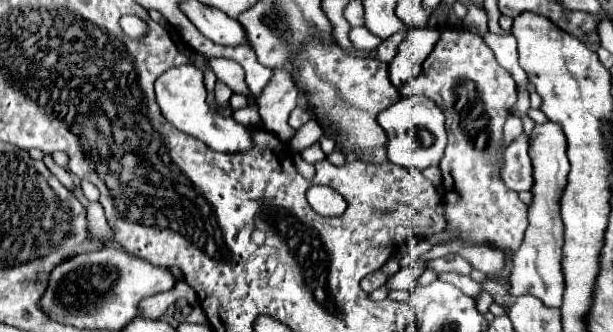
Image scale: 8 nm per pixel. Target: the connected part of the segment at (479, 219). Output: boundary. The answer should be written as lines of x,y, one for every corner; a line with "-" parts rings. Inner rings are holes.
444,28
444,30
442,30
442,36
440,36
440,40
438,40
438,44
436,44
434,50
432,50
432,54
426,58
426,62
424,62
424,66
422,66
422,72
420,72
414,80
410,80
408,84
404,84
404,86
400,88
400,92
402,92
402,96
410,96
410,94
424,94
424,96
428,96
430,100
434,100
434,102
442,108
442,112
444,112
444,116
446,116
448,146
446,146
446,154
444,154
444,158
442,158
442,162
440,162
440,170
442,170
442,192
444,192
444,196
442,196
442,200
444,200
444,218
446,218
446,224
448,224
446,230
448,230
448,232
456,232
458,238
454,238
454,240
460,240
460,242
478,242
478,244
498,246
500,250
518,250
518,246
522,244
524,232
526,232
526,226
528,226
528,208
526,208
526,204
518,198
518,192
510,190
510,188
502,182
502,176
500,176
502,158
504,158
502,126
504,126
506,118
512,114
512,108
514,108
514,102
516,102
516,96
518,96
518,88
516,88
516,82
514,82
512,74
510,74
508,70
504,70
504,68
496,62
494,52
486,46
486,42
484,42
480,36
470,34
470,32
462,30
462,28

